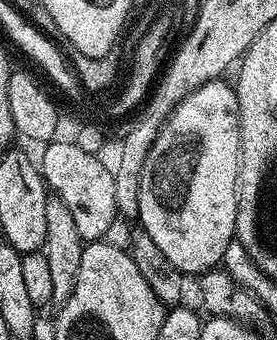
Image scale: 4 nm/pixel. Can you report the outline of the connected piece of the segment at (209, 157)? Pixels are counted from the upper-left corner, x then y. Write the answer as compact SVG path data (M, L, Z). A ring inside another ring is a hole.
M225 78L208 81L204 85L200 85L200 89L196 89L188 97L184 97L184 101L180 101L180 105L176 105L176 109L168 117L166 126L158 134L152 149L148 153L148 161L144 161L144 173L140 173L140 201L138 202L137 222L140 224L141 230L146 231L148 237L152 237L152 241L156 241L156 246L164 253L164 257L168 257L170 264L186 277L190 277L190 275L191 277L197 277L204 271L215 270L222 262L224 249L228 249L228 245L235 242L236 239L234 234L236 229L236 209L238 208L236 185L238 184L238 166L242 160L242 150L240 149L238 98L233 86L226 82Z

